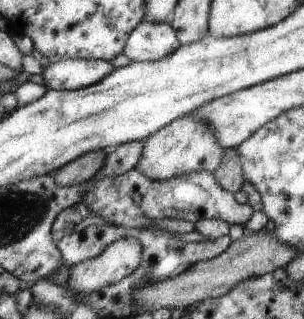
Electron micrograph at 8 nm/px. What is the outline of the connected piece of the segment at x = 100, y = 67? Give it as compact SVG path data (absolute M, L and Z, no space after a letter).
M60 59L43 70L48 89L69 91L96 84L108 76L114 66L100 59Z

